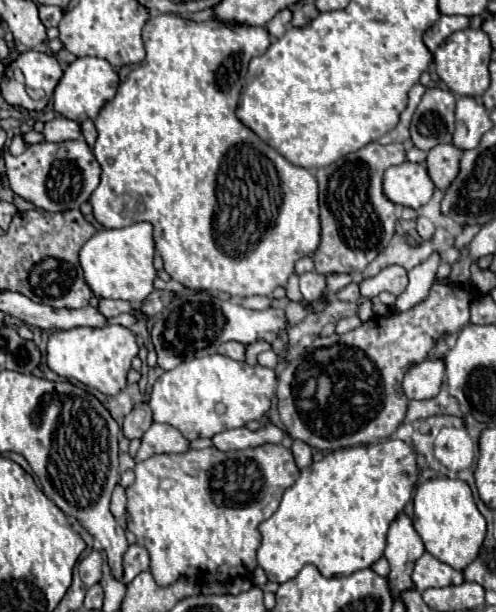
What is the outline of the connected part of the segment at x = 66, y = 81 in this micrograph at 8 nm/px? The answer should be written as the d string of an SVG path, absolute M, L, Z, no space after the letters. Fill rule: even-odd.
M82 57L68 65L68 69L62 75L62 81L54 89L54 109L78 123L84 123L86 119L96 119L100 109L114 97L116 89L120 85L120 77L114 71L114 67L106 59L98 57Z

